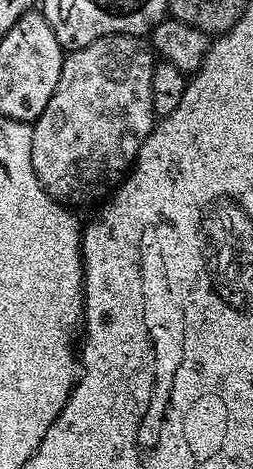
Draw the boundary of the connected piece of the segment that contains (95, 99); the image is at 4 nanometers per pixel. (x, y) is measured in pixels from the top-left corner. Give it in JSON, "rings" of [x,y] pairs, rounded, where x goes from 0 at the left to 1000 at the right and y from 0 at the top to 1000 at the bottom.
{"rings":[[[435,72],[403,79],[395,85],[368,87],[324,104],[273,109],[253,122],[241,141],[245,160],[221,179],[221,196],[206,196],[206,213],[190,213],[190,230],[126,264],[134,288],[126,290],[126,358],[158,384],[158,392],[182,399],[202,422],[233,435],[281,435],[308,431],[320,422],[356,422],[368,414],[387,414],[399,405],[435,409],[462,399],[466,390],[498,377],[506,365],[526,356],[530,337],[545,330],[549,305],[530,303],[530,260],[514,252],[482,252],[482,217],[466,211],[466,158],[482,166],[514,166],[538,149],[538,90],[526,75],[506,72]]]}

